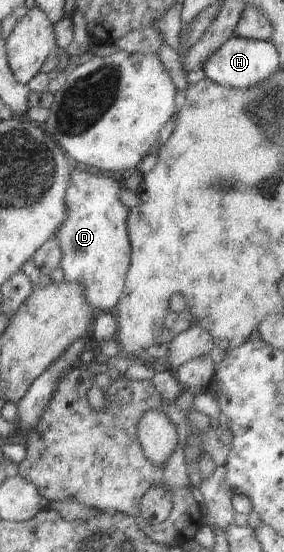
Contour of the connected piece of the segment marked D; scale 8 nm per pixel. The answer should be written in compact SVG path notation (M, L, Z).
M73 164L65 192L66 218L51 236L62 251L60 267L64 271L65 280L78 281L85 286L85 297L93 312L114 310L124 290L131 263L131 242L127 223L130 208L120 201L121 188L122 185L112 177L102 172L79 170Z

